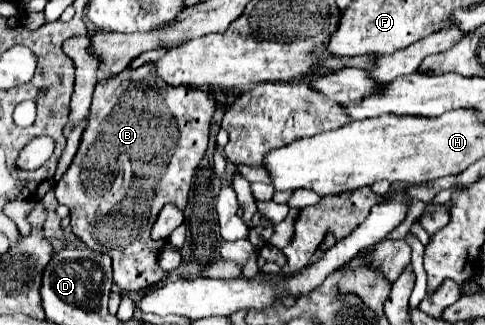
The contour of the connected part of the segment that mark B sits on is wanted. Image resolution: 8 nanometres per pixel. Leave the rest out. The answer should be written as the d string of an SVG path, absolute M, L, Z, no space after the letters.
M151 64L137 70L127 68L95 86L91 116L81 136L81 144L71 166L55 184L55 196L71 210L73 234L89 248L97 248L111 256L113 280L123 292L139 292L167 278L167 272L159 266L159 254L165 240L151 240L151 226L165 204L175 204L179 210L187 206L197 166L207 150L213 112L215 100L211 94L187 86L171 88L153 74Z

